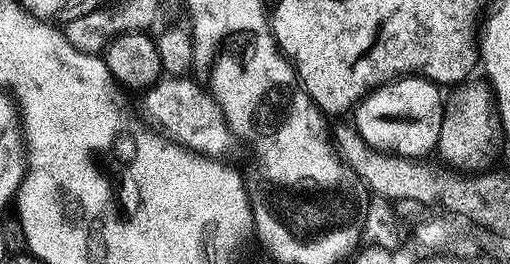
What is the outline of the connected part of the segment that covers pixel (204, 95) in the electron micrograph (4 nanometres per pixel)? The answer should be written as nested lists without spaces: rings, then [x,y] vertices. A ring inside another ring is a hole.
[[[191,78],[160,79],[146,93],[151,116],[159,122],[158,127],[176,143],[207,156],[222,157],[229,141],[227,123],[210,91],[202,83],[194,84],[193,81]]]

